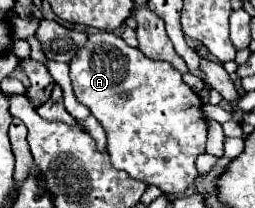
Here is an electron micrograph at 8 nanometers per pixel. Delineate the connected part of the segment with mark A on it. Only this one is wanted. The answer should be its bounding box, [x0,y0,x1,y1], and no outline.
[69,32,207,192]

